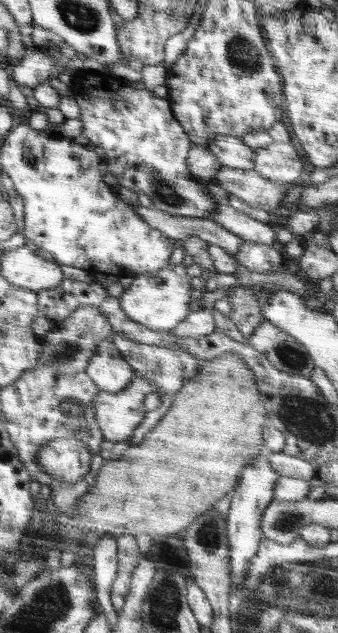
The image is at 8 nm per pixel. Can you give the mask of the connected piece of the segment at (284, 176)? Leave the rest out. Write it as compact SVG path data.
M272 141L270 145L253 150L253 170L277 185L294 184L306 173L291 142Z

